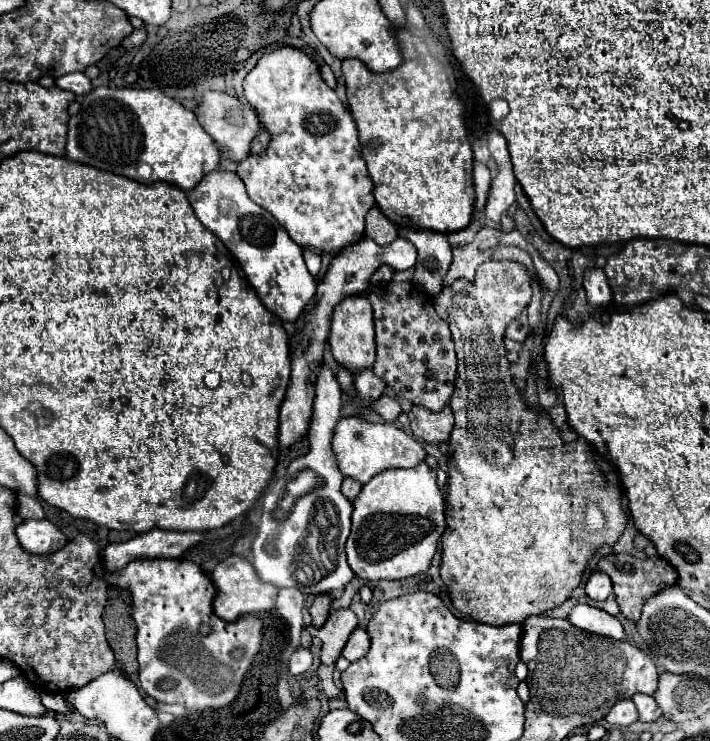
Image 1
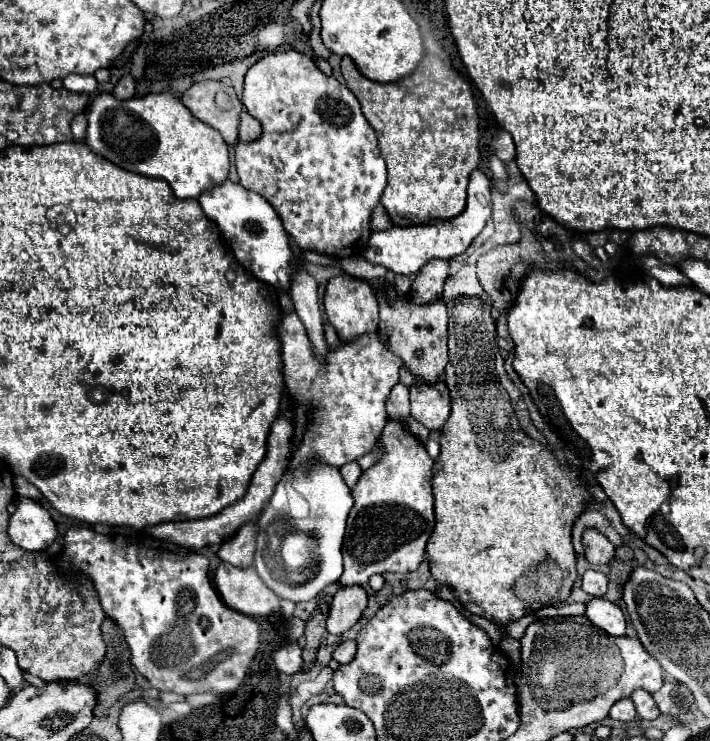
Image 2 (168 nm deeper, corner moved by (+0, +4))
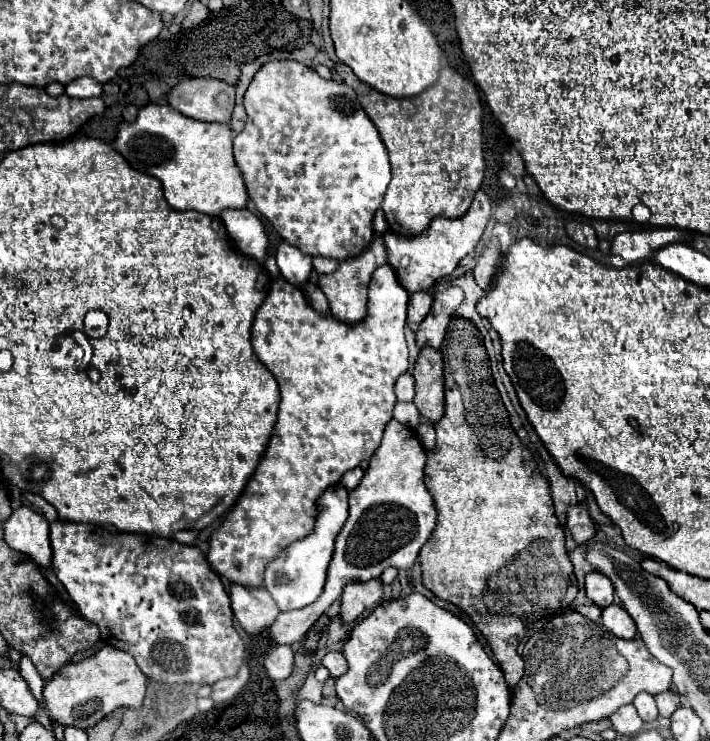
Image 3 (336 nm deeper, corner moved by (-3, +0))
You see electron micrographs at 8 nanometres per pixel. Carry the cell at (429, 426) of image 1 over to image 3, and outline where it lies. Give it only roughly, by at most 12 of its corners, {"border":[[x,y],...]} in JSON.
{"border":[[423,348],[413,366],[413,404],[427,422],[445,414],[441,354]]}

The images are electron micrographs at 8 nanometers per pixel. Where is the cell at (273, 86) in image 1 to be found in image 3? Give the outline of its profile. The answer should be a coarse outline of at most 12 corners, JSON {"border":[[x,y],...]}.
{"border":[[297,60],[245,92],[235,164],[307,256],[375,238],[387,148]]}

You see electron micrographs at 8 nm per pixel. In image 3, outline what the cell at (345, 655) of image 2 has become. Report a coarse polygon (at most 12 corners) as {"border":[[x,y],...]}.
{"border":[[327,652],[321,664],[329,668],[333,678],[347,670],[341,652]]}

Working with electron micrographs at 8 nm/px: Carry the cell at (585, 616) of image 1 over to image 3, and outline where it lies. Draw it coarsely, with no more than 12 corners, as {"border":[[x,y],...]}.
{"border":[[617,604],[603,608],[601,622],[611,634],[631,640],[633,618]]}

